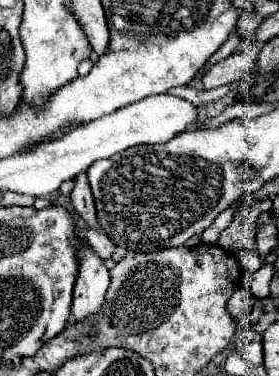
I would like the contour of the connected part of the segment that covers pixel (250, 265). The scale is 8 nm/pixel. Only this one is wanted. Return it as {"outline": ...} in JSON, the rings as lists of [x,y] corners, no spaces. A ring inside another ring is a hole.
{"outline":[[[249,249],[247,251],[237,251],[235,257],[239,259],[241,270],[249,275],[255,273],[263,265],[262,260],[257,255],[257,251],[249,251]]]}

